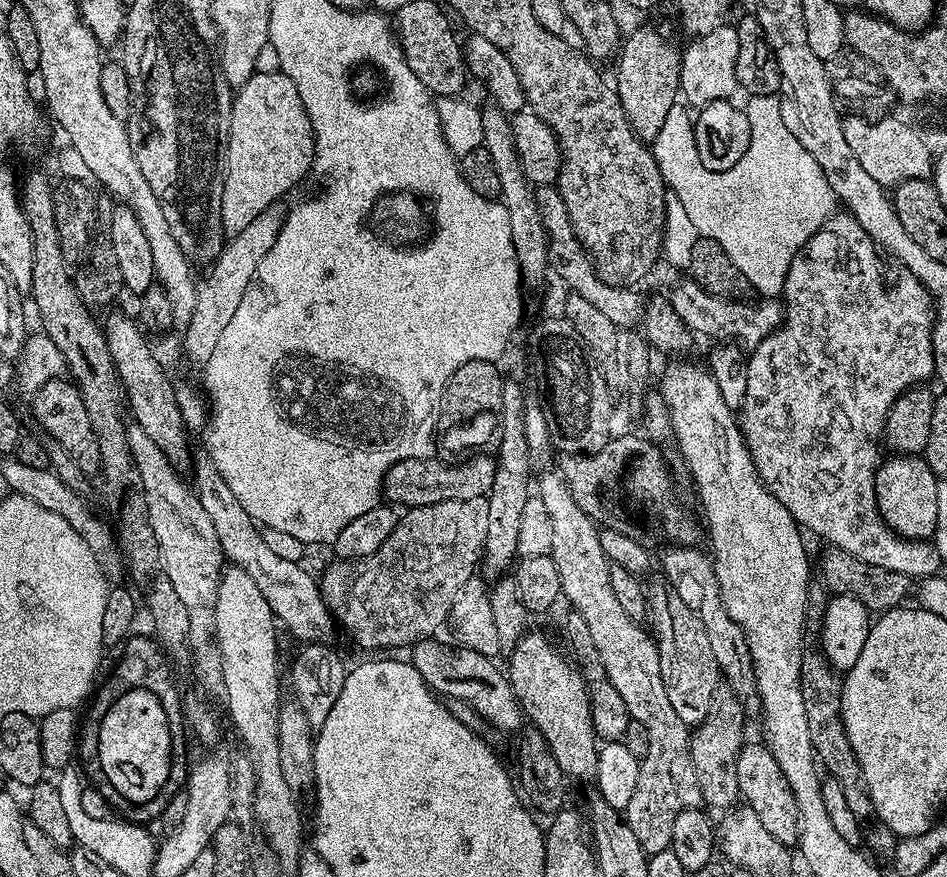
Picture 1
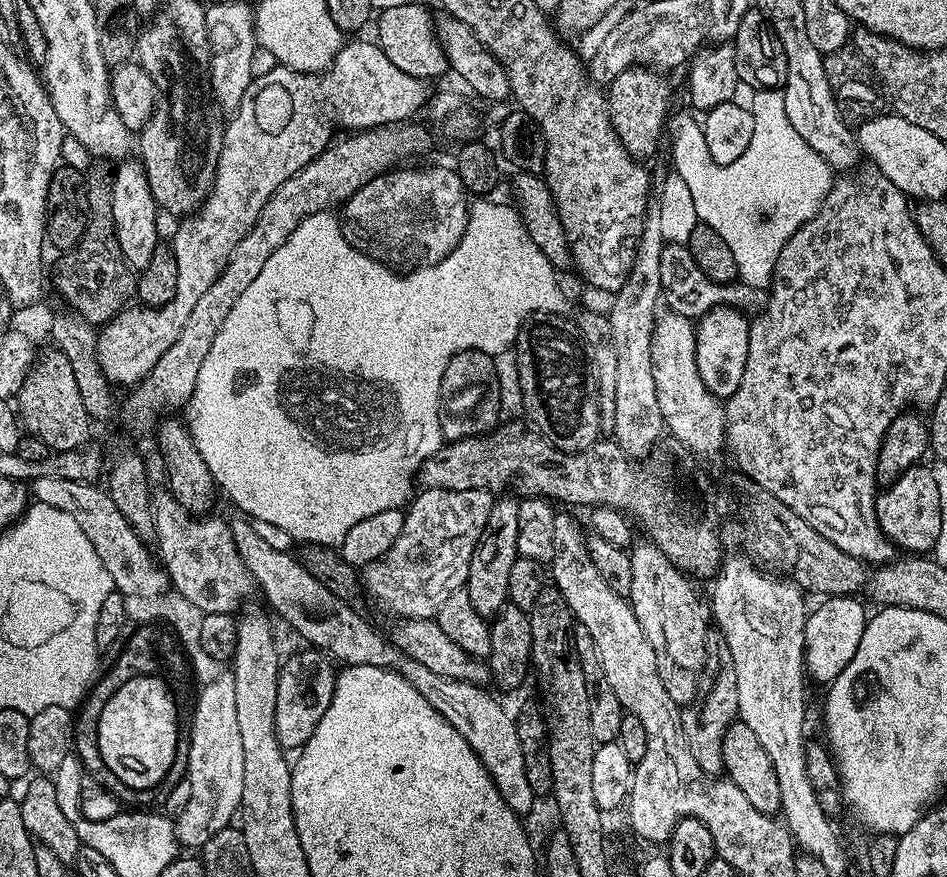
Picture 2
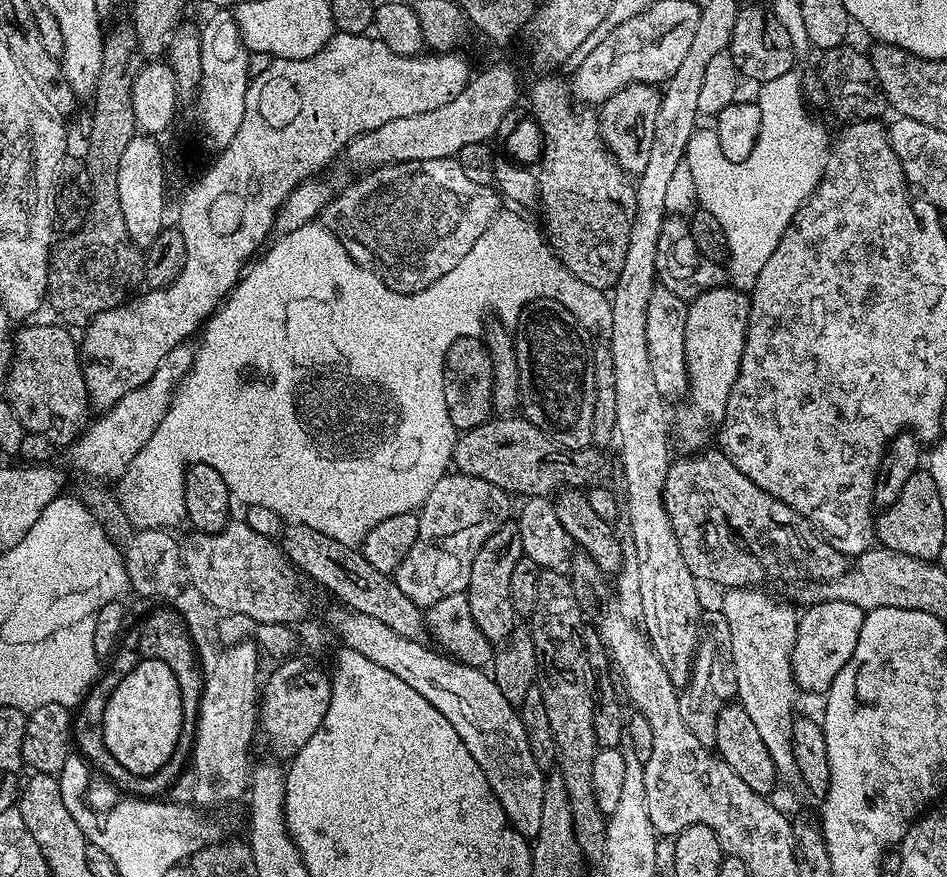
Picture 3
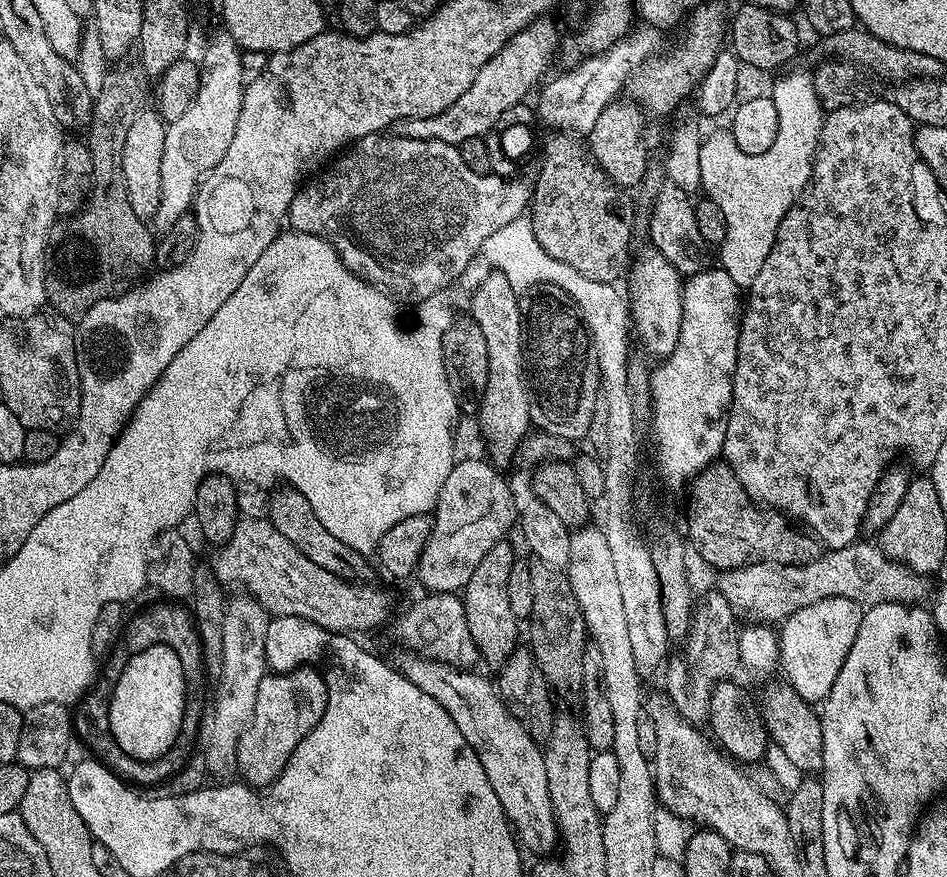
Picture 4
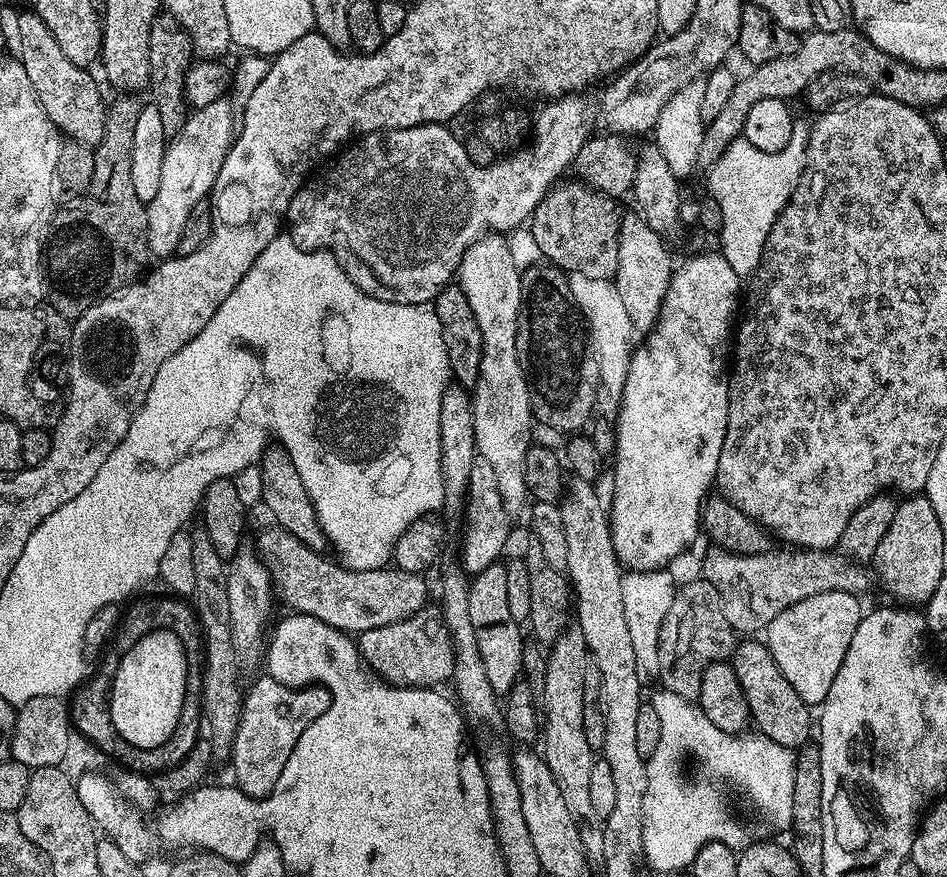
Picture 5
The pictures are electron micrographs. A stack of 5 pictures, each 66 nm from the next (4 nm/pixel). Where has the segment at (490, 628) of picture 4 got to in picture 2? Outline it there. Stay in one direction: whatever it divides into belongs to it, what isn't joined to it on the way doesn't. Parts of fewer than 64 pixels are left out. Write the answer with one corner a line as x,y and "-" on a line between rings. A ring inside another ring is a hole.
511,495
503,496
493,503
488,528
484,531
484,537
481,538
480,545
476,547
476,553
470,562
470,574
466,585
466,591
470,594
470,606
474,606
474,610
478,610
478,614
485,618
494,618
503,610
505,604
509,603
510,569
520,555
518,550
520,500

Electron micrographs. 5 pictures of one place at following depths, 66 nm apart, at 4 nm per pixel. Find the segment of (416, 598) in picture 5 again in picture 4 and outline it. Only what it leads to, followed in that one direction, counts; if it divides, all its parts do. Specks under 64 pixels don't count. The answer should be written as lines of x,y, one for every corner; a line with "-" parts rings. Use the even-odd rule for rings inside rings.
241,517
234,534
219,552
210,567
224,586
248,588
249,595
273,617
306,617
332,634
360,634
378,627
390,614
389,594
374,584
357,584
332,575
315,565
292,542
279,533
267,517

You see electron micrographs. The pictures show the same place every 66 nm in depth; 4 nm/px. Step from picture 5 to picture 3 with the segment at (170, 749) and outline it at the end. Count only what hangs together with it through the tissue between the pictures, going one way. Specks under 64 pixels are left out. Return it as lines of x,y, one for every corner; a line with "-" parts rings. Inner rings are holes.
108,672
105,676
103,673
75,709
72,721
72,734
75,747
78,749
79,755
90,761
93,769
101,768
118,787
125,788
128,791
125,793
131,794
136,798
159,797
171,789
172,783
180,777
181,772
185,771
186,765
189,763
190,753
196,738
196,723
199,718
200,704
198,702
188,703
188,716
182,718
182,734
178,734
176,753
170,758
167,766
152,774
152,780
132,780
132,774
112,757
110,750
106,750
104,740
104,711
106,710
106,702
110,698
110,694
114,694
117,679
117,673

